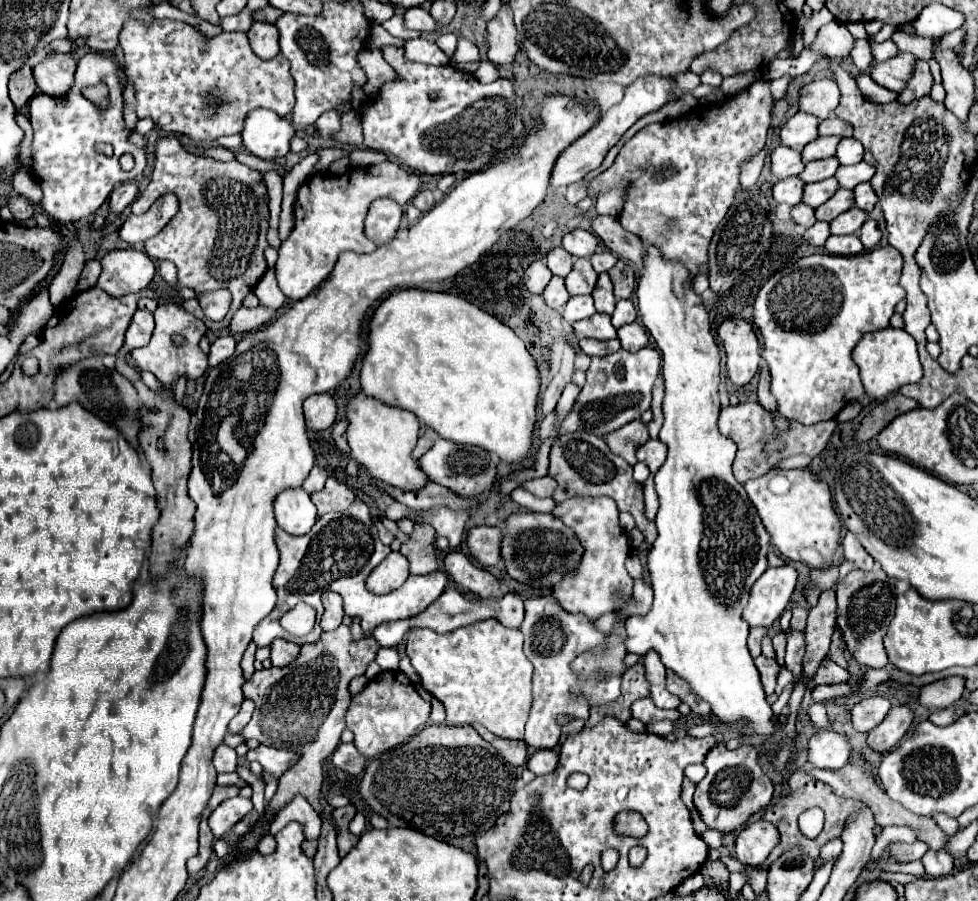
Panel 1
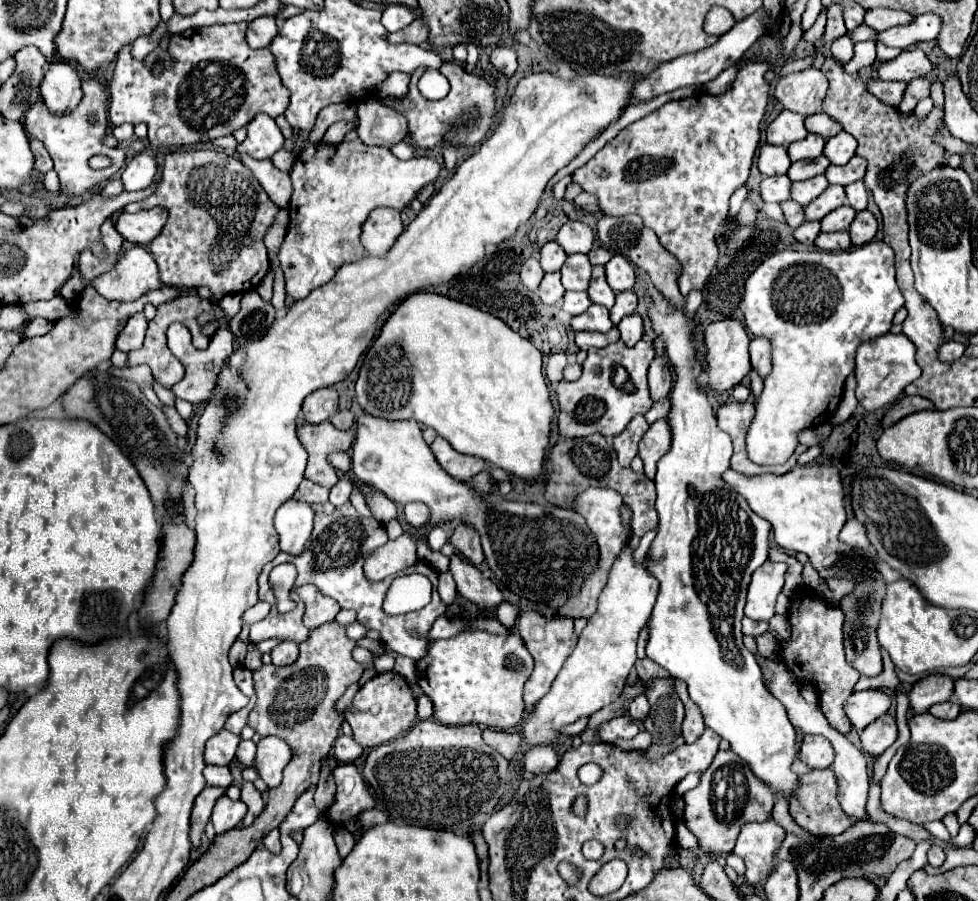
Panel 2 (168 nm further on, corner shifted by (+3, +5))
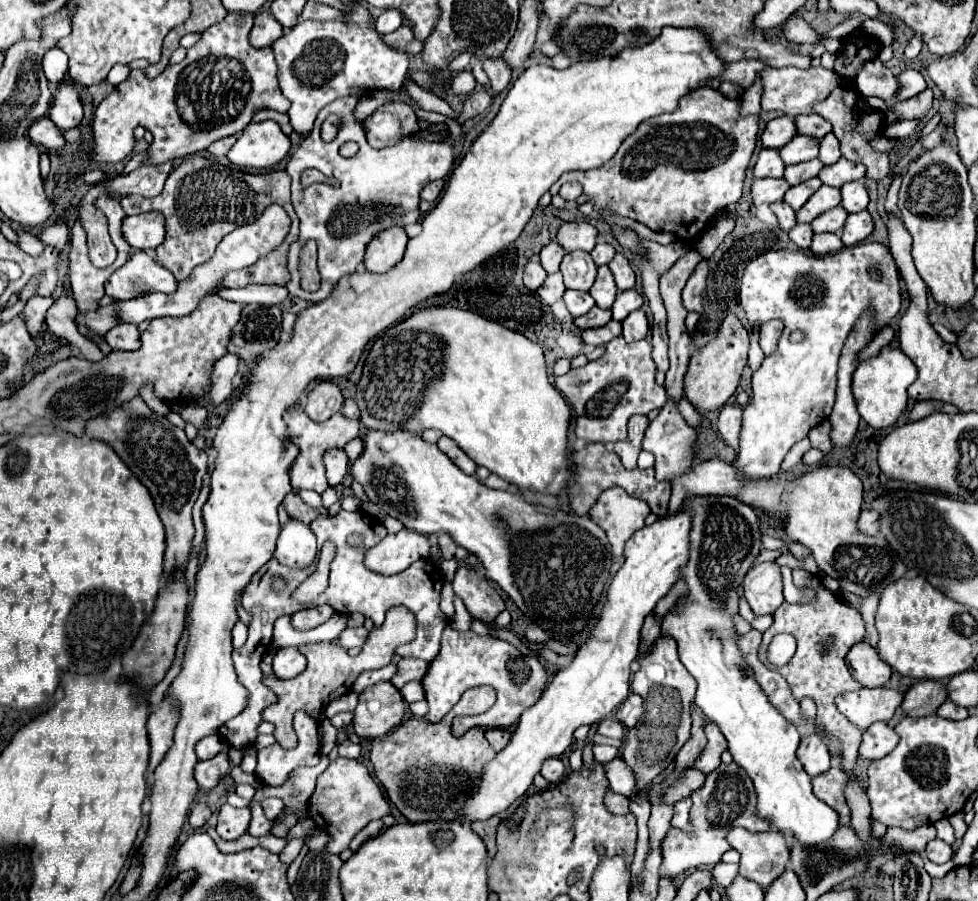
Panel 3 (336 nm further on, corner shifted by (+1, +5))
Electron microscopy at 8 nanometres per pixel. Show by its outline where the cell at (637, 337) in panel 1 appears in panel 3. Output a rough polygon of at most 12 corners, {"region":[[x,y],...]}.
{"region":[[641,309],[623,321],[627,343],[645,339],[649,331]]}

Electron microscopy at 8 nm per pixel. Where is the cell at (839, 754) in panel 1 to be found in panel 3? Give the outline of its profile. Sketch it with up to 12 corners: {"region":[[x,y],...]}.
{"region":[[819,735],[801,739],[797,757],[815,777],[831,767]]}

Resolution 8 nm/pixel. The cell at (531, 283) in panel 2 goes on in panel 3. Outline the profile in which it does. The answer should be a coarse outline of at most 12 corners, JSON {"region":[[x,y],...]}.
{"region":[[539,255],[527,261],[525,287],[537,291],[547,273],[539,263]]}

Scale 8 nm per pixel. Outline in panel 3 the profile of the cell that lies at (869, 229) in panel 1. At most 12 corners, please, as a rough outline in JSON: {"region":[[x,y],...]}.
{"region":[[869,211],[847,217],[841,239],[847,247],[873,231]]}

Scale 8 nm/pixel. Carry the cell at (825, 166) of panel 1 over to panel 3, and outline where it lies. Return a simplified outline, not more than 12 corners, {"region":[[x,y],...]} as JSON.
{"region":[[819,159],[789,165],[785,179],[789,185],[803,183],[823,169]]}

